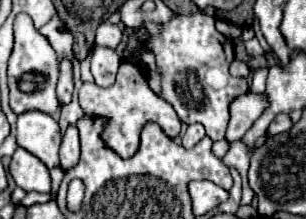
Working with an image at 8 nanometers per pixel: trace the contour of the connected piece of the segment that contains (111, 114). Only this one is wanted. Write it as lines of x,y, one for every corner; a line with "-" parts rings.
131,62
121,64
117,80
109,88
83,84
83,88
79,88
79,104
87,116
101,116
105,120
101,140
105,142
105,146
109,146
109,150
113,150
121,158
131,158
139,150
139,132
147,122
159,124
169,138
177,138
181,130
181,120
177,118
175,110
151,92
141,66
133,66

